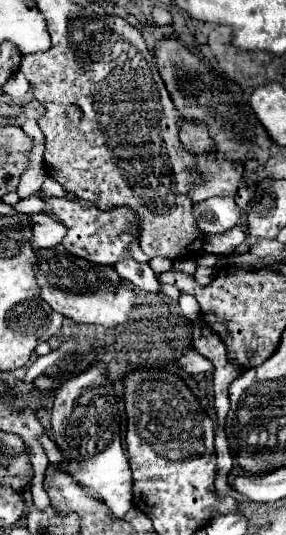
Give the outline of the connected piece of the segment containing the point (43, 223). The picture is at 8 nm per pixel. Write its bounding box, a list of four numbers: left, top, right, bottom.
[31,213,67,249]

